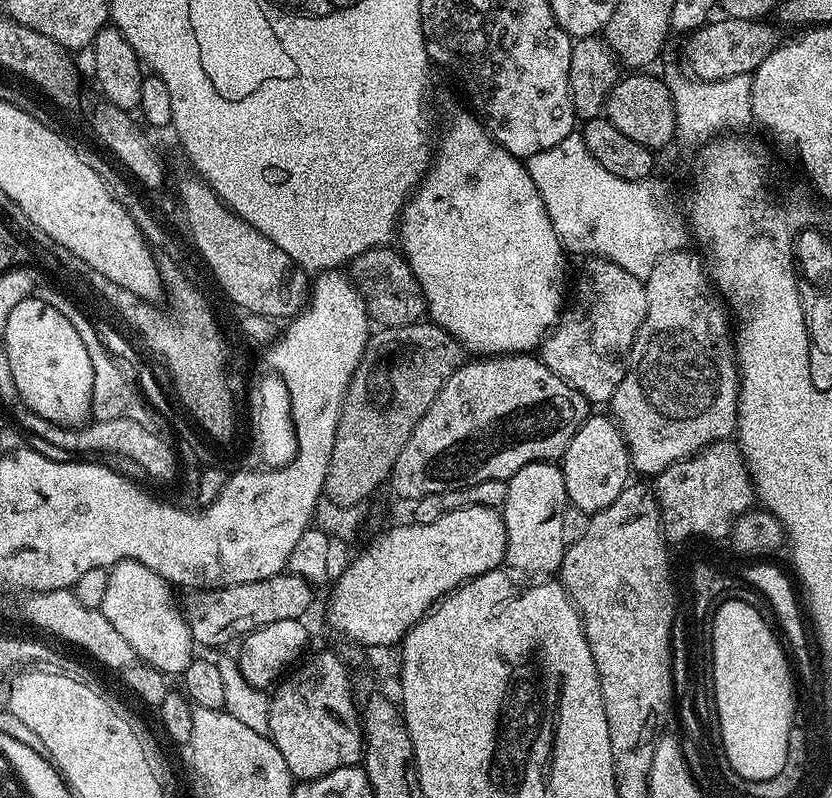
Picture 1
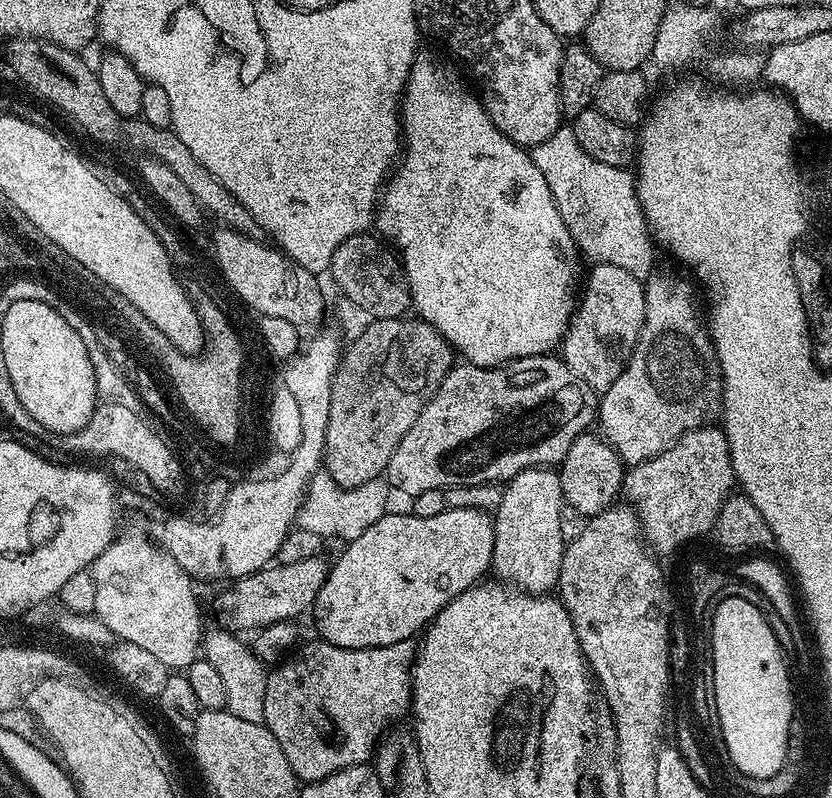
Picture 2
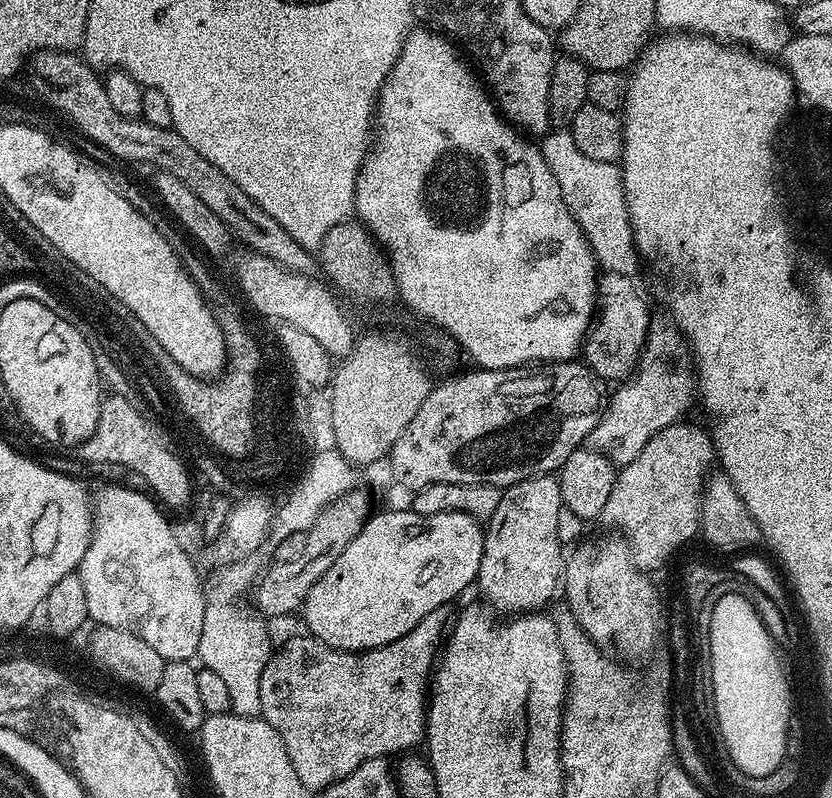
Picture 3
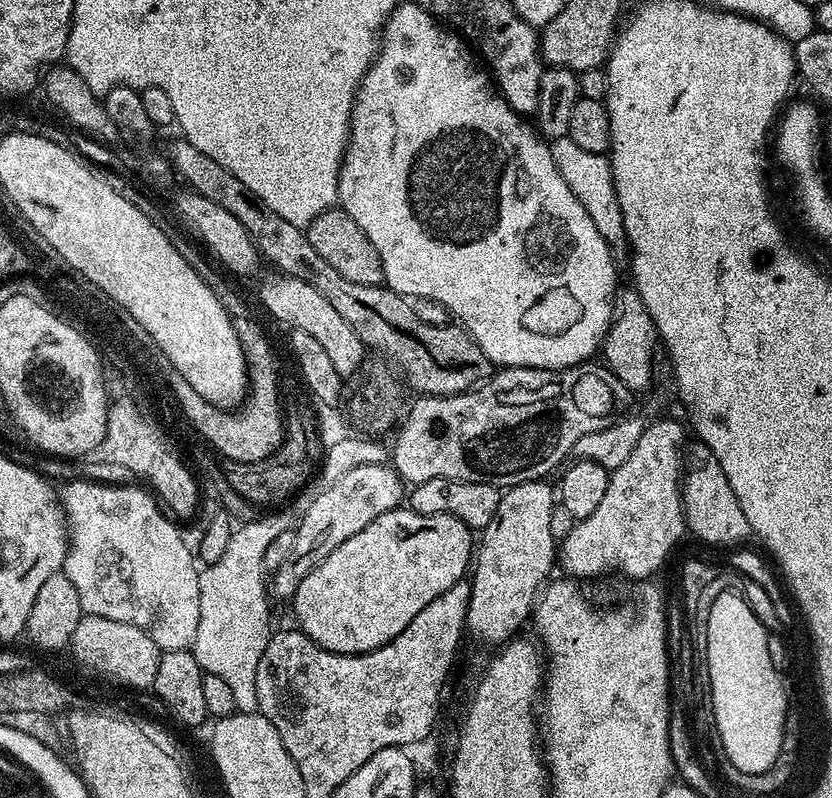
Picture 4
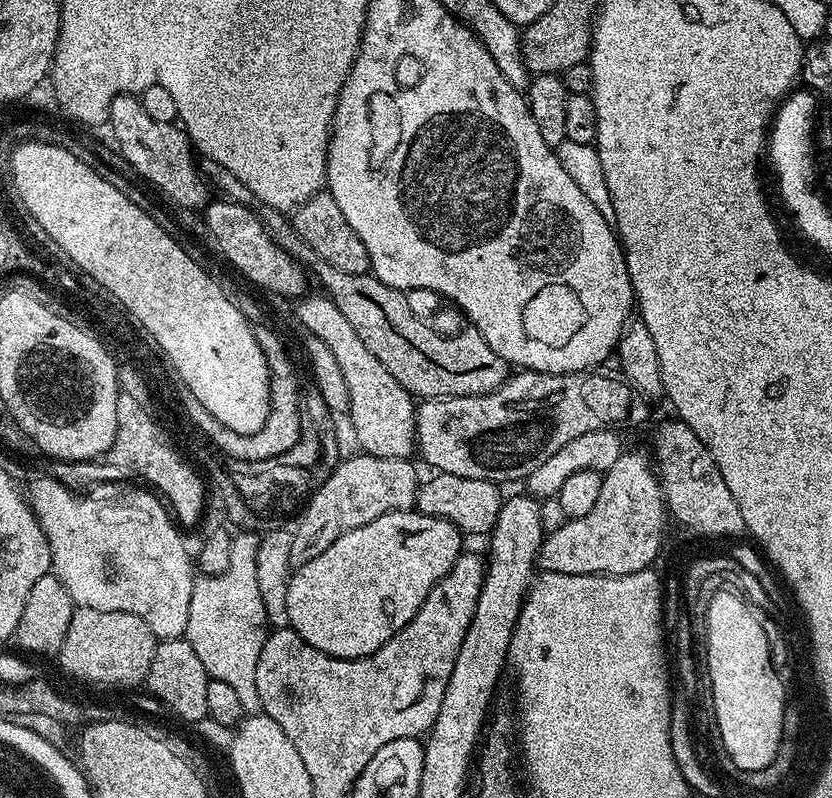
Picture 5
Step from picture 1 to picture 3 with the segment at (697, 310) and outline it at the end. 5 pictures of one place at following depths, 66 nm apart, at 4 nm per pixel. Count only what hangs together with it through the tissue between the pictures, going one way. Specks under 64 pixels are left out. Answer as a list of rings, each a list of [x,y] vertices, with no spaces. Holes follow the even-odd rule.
[[[653,319],[651,323],[649,323],[648,333],[646,334],[646,342],[640,351],[640,361],[637,362],[635,370],[632,371],[632,375],[629,376],[627,380],[623,381],[619,387],[617,387],[620,389],[618,389],[613,396],[611,393],[610,399],[607,401],[604,409],[604,417],[602,417],[602,419],[598,422],[598,426],[594,426],[594,430],[586,438],[587,447],[594,449],[598,454],[602,454],[614,466],[623,466],[629,464],[630,462],[634,462],[634,458],[638,458],[638,454],[642,454],[642,446],[646,446],[646,442],[650,442],[650,438],[654,438],[654,434],[658,434],[662,430],[666,430],[666,426],[681,423],[682,418],[687,417],[684,415],[691,410],[692,404],[694,408],[694,401],[698,396],[698,381],[695,371],[690,370],[690,349],[687,343],[685,343],[682,339],[679,328],[672,323],[671,319],[663,319],[664,320]]]

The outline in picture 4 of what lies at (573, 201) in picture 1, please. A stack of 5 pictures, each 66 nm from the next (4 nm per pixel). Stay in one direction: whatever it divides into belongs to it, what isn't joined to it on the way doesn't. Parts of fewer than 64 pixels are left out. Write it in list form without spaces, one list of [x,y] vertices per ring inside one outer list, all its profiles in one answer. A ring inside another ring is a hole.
[[[569,136],[551,141],[550,147],[562,178],[566,178],[566,186],[570,186],[570,190],[574,190],[574,198],[578,198],[578,202],[582,202],[582,206],[586,208],[586,214],[590,214],[590,218],[594,218],[594,226],[598,226],[598,234],[602,234],[602,238],[606,238],[613,256],[627,257],[630,249],[622,222],[622,210],[618,206],[618,194],[614,190],[614,178],[609,157],[603,152],[590,154],[590,150],[582,150]]]

